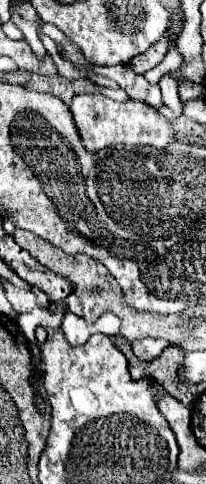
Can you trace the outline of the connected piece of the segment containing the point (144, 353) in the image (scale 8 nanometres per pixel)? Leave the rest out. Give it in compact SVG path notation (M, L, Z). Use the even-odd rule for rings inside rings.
M145 338L145 340L137 340L133 342L133 354L139 358L139 360L155 360L163 348L169 346L167 340L161 340L161 338Z

